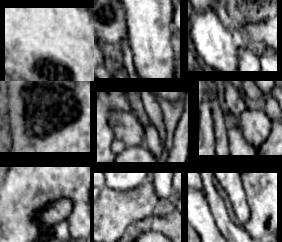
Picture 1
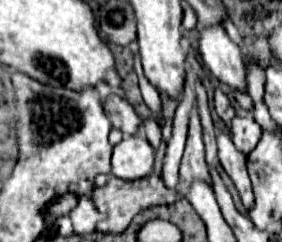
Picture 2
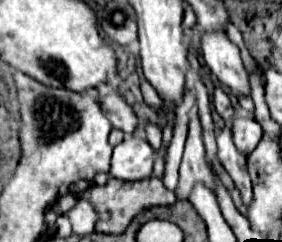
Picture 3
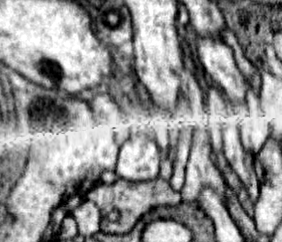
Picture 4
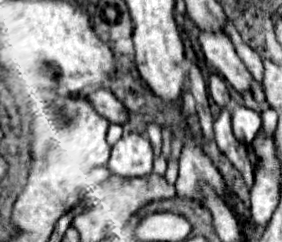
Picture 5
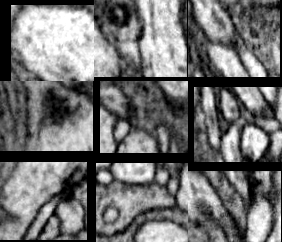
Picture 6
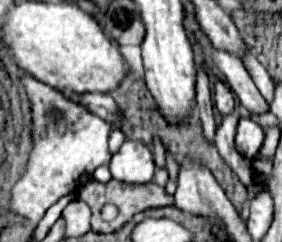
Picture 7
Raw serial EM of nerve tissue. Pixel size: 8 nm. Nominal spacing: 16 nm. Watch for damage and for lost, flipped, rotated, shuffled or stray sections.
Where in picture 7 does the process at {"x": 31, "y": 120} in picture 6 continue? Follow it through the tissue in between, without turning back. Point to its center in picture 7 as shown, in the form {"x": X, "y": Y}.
{"x": 69, "y": 143}

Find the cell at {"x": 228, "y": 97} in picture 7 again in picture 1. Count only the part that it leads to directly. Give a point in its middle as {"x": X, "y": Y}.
{"x": 236, "y": 104}

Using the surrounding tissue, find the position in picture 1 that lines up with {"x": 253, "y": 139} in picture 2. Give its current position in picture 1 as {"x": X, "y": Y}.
{"x": 264, "y": 132}

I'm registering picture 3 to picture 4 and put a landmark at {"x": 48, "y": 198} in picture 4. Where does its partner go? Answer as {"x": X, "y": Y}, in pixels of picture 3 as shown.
{"x": 41, "y": 198}

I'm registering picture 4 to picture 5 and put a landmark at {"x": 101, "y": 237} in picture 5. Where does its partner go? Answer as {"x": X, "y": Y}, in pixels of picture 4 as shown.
{"x": 96, "y": 230}

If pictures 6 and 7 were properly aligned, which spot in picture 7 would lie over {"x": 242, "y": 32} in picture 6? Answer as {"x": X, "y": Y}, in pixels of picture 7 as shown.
{"x": 245, "y": 36}

